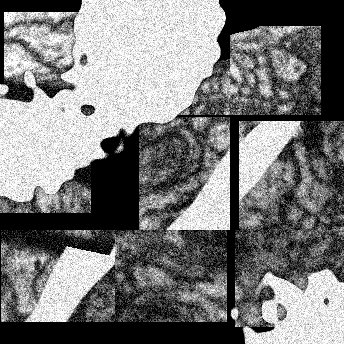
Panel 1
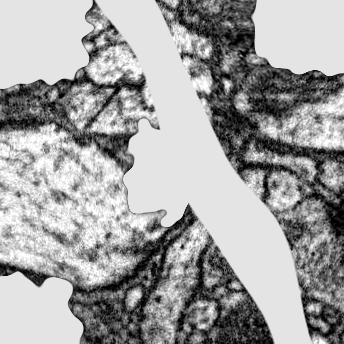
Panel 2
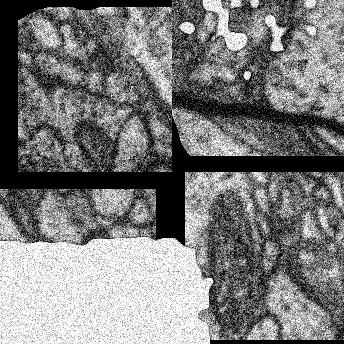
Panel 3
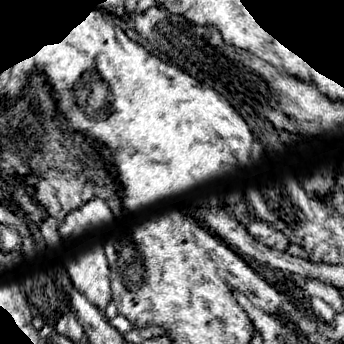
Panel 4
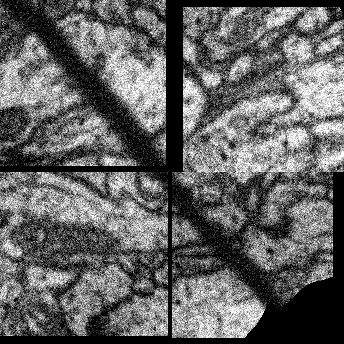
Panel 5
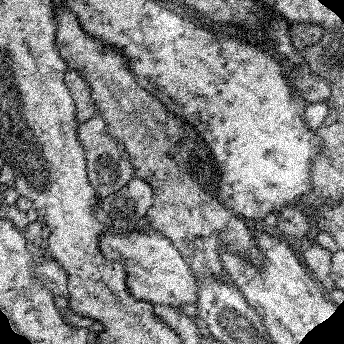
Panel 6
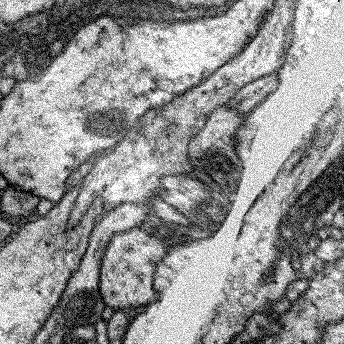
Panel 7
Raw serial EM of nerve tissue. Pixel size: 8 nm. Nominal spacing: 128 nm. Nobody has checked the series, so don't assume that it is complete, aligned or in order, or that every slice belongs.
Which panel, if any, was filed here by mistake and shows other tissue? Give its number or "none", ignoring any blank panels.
none

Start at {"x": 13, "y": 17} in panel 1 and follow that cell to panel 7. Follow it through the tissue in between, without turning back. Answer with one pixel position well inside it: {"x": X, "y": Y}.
{"x": 126, "y": 273}

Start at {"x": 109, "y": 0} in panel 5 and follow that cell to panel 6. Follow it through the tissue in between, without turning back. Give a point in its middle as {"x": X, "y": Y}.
{"x": 313, "y": 88}

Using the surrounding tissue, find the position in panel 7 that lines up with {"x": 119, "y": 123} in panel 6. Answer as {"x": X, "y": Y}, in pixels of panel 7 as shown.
{"x": 203, "y": 124}

